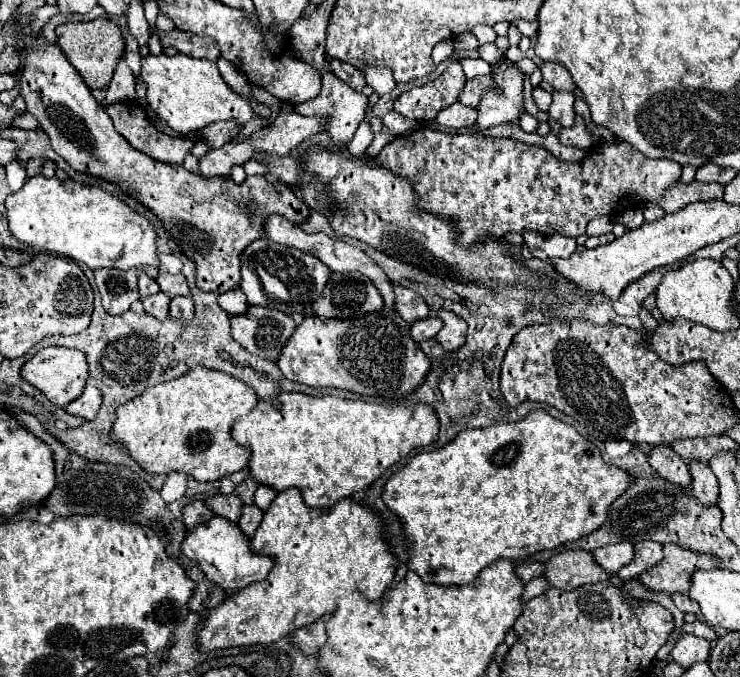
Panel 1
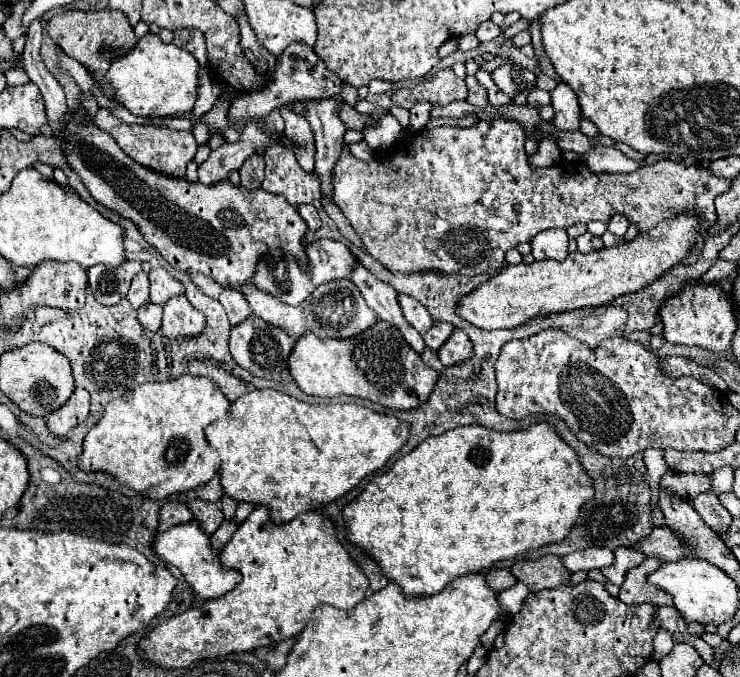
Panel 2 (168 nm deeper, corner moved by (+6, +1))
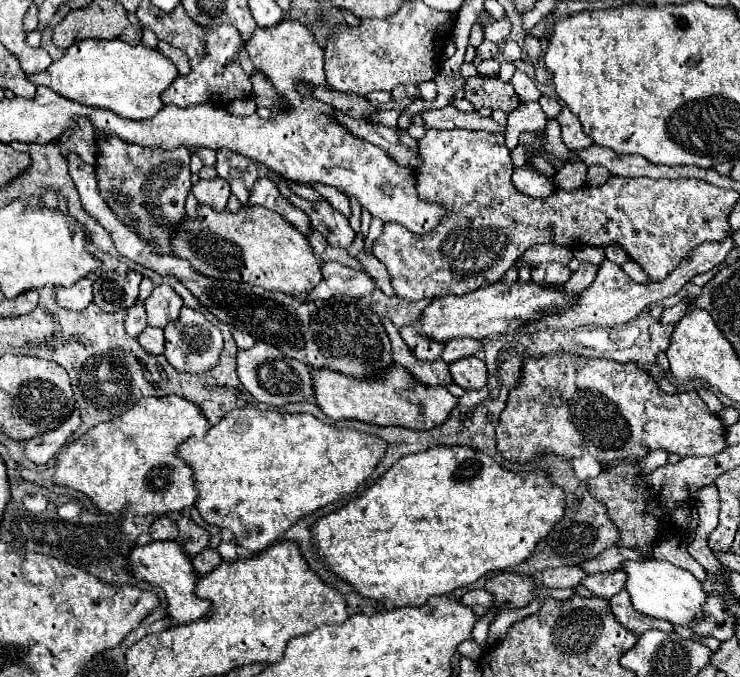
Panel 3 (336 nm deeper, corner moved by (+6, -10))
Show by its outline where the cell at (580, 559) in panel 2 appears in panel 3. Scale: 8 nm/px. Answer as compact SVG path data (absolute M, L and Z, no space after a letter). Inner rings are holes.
M559 566L559 568L545 568L541 572L541 584L547 588L573 588L577 586L587 574L577 566Z

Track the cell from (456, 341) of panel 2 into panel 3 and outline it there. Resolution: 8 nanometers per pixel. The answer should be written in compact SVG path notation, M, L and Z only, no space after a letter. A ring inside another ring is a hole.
M475 356L449 364L449 372L453 372L453 382L463 390L479 390L487 386L485 360L479 360Z

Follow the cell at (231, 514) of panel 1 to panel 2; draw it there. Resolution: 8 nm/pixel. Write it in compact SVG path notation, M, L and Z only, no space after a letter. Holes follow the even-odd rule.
M195 497L187 505L193 511L195 521L199 521L205 527L205 533L215 533L217 527L223 523L223 511L215 503Z

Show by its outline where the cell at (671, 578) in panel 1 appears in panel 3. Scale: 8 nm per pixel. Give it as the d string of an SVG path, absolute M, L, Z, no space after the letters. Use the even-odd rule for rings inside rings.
M621 590L617 596L613 596L613 600L609 600L609 606L611 606L611 612L617 618L617 622L623 628L631 630L635 636L641 636L645 630L651 630L651 628L657 628L657 630L663 630L663 632L673 630L673 624L669 624L667 620L647 618L647 616L637 614L633 610L633 606L629 602L629 594L625 590Z

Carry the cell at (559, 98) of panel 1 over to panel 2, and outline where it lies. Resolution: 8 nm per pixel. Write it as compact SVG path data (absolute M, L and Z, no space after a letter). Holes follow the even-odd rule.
M559 83L551 91L551 105L555 109L553 125L559 131L579 131L579 103L567 83Z

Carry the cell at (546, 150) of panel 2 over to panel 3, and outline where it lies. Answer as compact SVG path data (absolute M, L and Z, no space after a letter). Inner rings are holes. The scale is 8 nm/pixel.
M529 166L515 168L515 172L513 172L513 184L515 184L515 188L521 194L531 196L531 198L547 198L555 190L553 178L545 178L539 172L531 172Z

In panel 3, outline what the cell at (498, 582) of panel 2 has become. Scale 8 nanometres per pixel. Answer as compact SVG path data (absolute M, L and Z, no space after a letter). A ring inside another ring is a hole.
M483 588L465 592L459 602L465 604L467 608L471 608L475 612L475 616L483 616L487 610L493 608L493 596L489 596L489 592L485 592Z

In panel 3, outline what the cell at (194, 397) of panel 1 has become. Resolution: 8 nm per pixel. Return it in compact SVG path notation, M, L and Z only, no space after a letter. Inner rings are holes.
M163 396L163 398L141 398L131 410L113 418L109 422L101 422L89 428L81 438L69 440L65 452L57 454L57 468L53 474L53 484L67 486L77 492L83 492L99 512L107 512L111 516L163 516L167 512L181 512L187 506L195 504L195 484L193 472L173 456L175 448L191 436L203 436L211 428L201 416L201 410L195 404L185 402L181 396Z

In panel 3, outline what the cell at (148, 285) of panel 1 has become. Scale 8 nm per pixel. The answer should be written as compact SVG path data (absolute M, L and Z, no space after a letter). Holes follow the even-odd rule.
M137 302L129 308L127 316L125 316L125 332L131 336L131 338L137 338L147 326L147 314L145 314L145 308L143 308L143 302Z

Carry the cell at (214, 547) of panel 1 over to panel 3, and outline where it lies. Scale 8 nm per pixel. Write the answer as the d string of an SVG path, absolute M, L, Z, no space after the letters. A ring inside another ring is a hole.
M149 542L145 546L135 546L127 556L125 568L129 572L133 572L133 576L137 580L145 580L145 582L161 586L165 590L167 618L171 620L173 626L199 620L209 610L209 600L197 600L197 596L193 596L193 588L197 584L195 580L199 576L193 572L189 556L185 556L185 552L181 552L181 548L177 548L177 542Z

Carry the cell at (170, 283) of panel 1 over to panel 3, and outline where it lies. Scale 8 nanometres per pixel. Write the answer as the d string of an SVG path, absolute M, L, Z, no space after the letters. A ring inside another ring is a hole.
M169 284L157 286L143 304L147 310L149 326L157 326L157 328L165 328L169 322L177 320L179 310L183 308L181 296Z

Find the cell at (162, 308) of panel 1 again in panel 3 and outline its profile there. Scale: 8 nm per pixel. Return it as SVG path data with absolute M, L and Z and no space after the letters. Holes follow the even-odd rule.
M147 326L145 332L141 332L141 336L137 340L145 348L145 352L149 352L149 354L157 356L157 354L163 354L163 350L165 350L165 340L163 340L163 330L161 328Z

